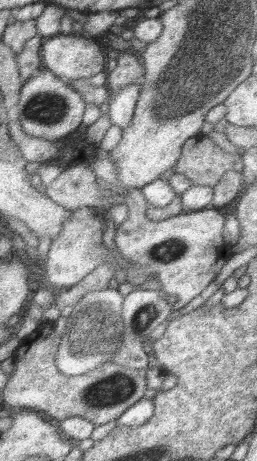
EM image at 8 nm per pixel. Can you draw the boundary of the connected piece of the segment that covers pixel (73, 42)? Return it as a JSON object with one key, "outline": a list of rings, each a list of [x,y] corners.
{"outline":[[[55,35],[41,45],[41,67],[61,77],[65,83],[77,79],[89,79],[97,73],[105,73],[107,57],[103,57],[99,45],[93,39],[79,35]]]}

